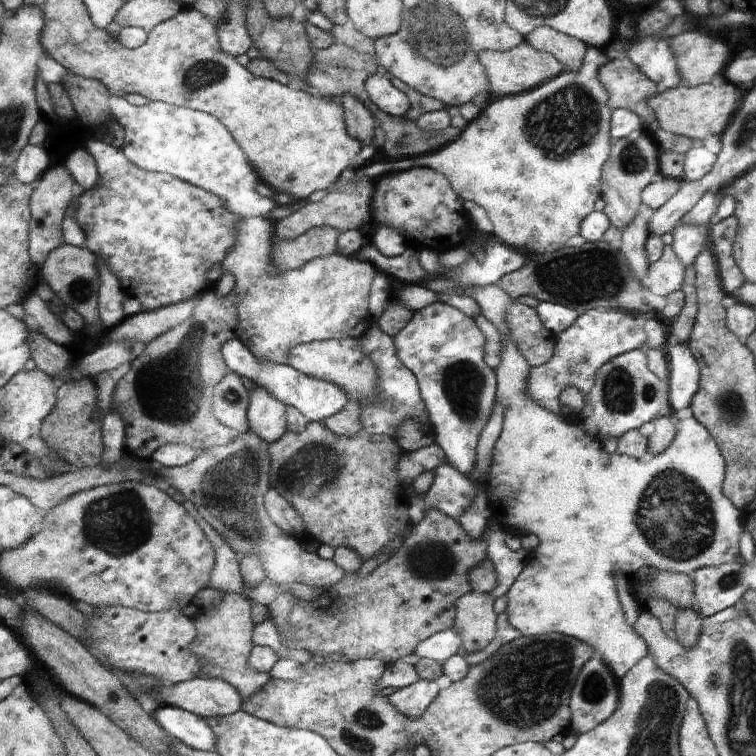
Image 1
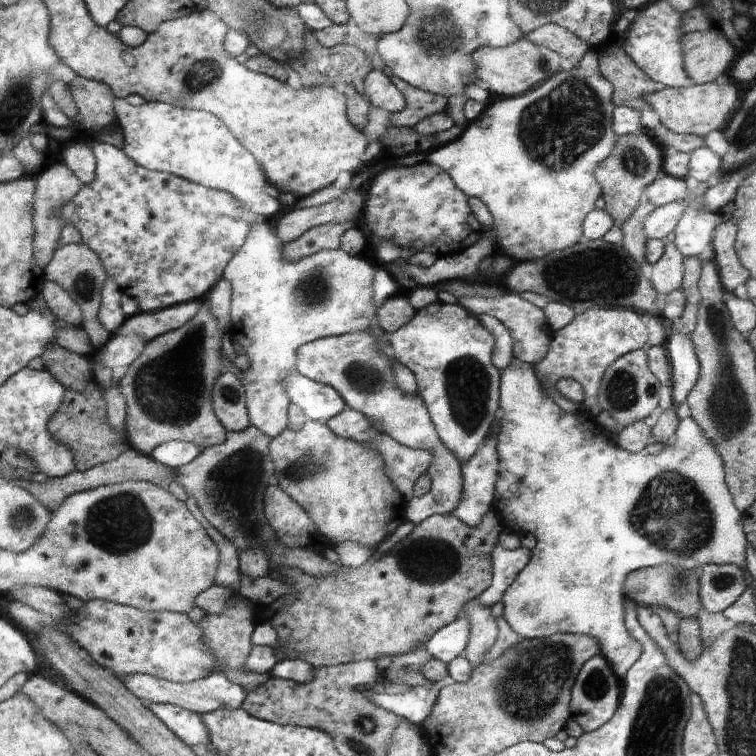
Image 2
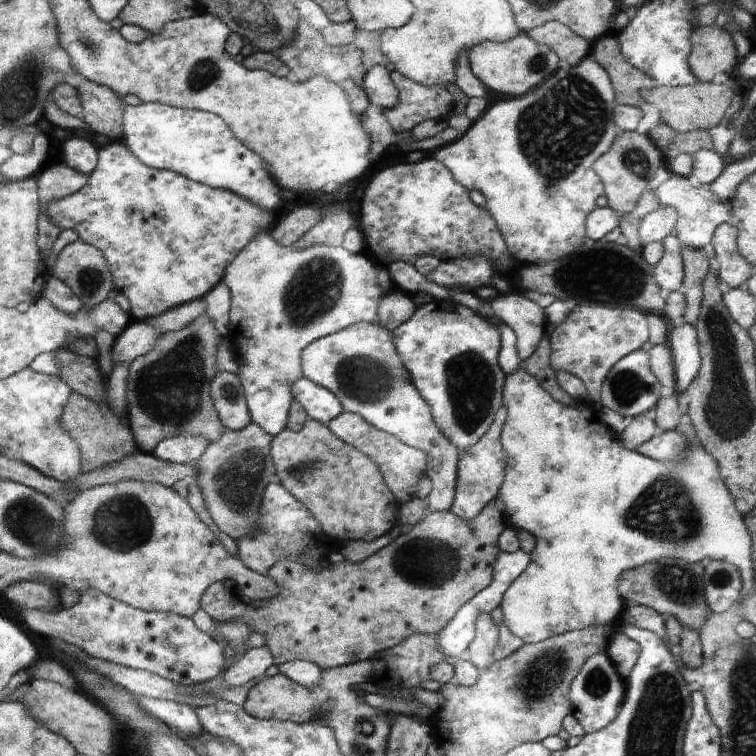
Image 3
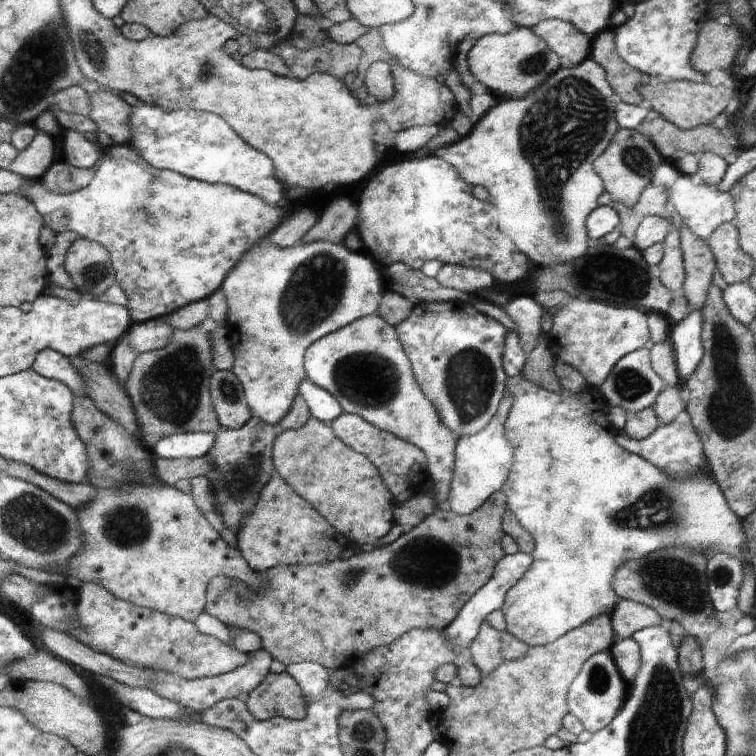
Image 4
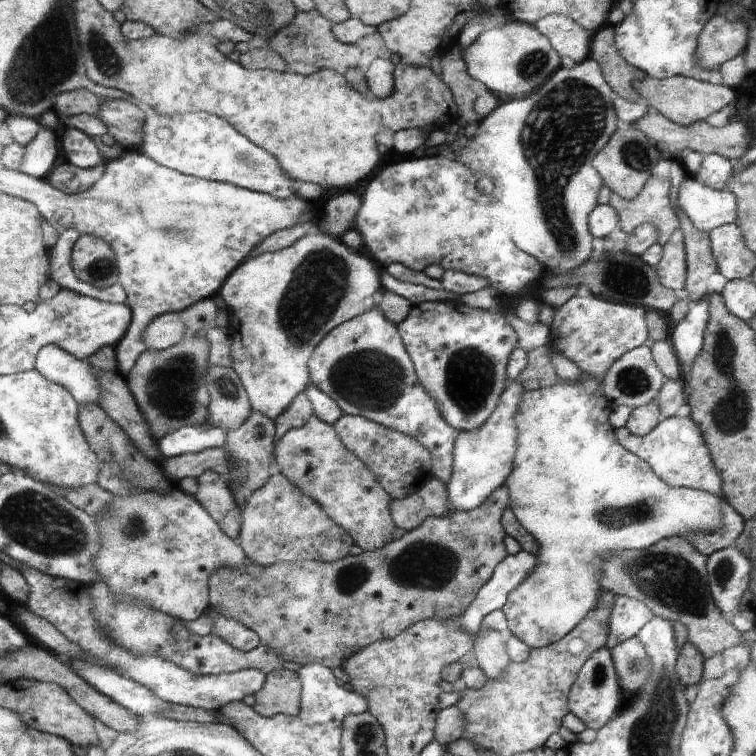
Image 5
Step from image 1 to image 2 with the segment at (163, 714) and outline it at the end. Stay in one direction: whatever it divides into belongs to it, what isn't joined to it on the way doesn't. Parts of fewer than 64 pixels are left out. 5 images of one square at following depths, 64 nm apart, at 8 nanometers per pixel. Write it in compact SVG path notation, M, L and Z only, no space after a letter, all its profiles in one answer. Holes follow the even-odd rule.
M148 703L148 708L188 746L210 747L207 726L198 713L170 703Z

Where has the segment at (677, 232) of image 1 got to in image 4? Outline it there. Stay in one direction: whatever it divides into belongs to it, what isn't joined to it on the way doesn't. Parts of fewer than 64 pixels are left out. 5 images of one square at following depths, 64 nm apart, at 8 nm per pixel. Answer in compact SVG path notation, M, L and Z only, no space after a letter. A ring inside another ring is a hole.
M680 175L673 185L667 187L669 208L677 223L686 223L702 240L708 242L711 234L724 222L732 222L736 214L734 197L728 191L713 186L694 183L690 175Z

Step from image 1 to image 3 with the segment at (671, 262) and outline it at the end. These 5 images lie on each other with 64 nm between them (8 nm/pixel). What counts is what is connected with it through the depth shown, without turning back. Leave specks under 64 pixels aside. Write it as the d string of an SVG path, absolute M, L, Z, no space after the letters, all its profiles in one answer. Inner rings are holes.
M670 234L662 244L662 258L652 268L655 282L660 288L671 292L681 290L685 276L681 240L676 234Z

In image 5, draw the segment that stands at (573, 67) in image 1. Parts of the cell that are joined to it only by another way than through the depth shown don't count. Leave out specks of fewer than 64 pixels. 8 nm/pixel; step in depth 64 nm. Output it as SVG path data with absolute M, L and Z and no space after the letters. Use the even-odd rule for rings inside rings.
M552 14L535 25L538 32L548 38L550 44L562 57L567 56L577 64L586 62L590 52L590 34L580 24L576 24L566 16Z

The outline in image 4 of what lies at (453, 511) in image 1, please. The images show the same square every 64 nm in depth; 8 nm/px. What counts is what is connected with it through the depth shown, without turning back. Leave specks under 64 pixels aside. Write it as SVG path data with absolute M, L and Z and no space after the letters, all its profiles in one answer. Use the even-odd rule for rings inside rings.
M377 312L368 315L337 331L328 333L324 338L308 347L305 352L304 366L307 379L326 389L341 405L344 413L361 416L379 429L391 432L421 448L428 460L429 476L432 480L438 504L445 506L447 496L452 490L455 463L455 448L460 438L446 426L434 408L434 404L421 391L416 377L413 375L411 362L403 344L397 336L396 328L387 323Z

